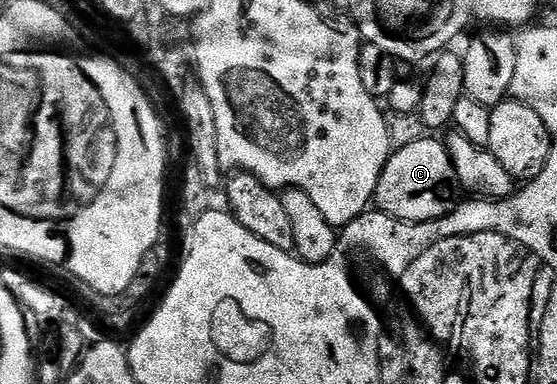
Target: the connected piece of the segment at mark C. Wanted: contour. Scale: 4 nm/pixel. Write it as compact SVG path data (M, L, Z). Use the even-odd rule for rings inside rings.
M424 137L392 150L373 200L374 206L401 223L431 223L452 215L461 202L461 188L446 142Z

